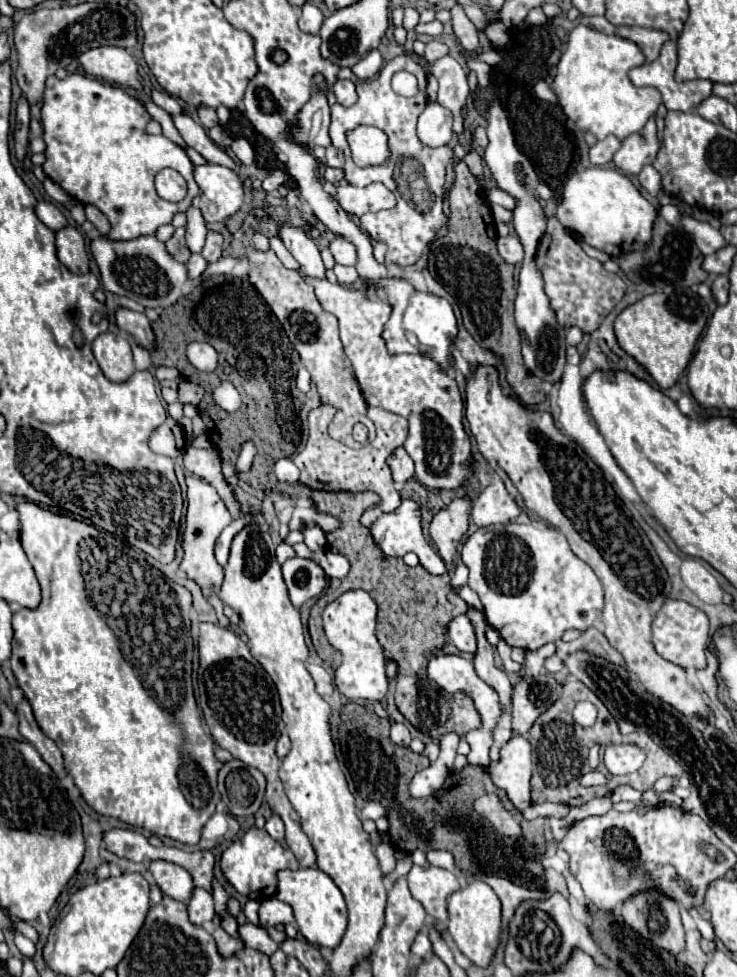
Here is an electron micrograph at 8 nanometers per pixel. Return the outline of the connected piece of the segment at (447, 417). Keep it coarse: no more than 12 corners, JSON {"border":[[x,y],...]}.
{"border":[[304,275],[338,319],[366,403],[408,419],[404,449],[428,489],[466,477],[454,377],[430,355],[388,353],[386,301]]}

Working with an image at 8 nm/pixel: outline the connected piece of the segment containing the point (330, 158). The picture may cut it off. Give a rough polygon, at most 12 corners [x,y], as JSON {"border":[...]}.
{"border":[[334,145],[326,147],[326,165],[344,167],[344,153]]}

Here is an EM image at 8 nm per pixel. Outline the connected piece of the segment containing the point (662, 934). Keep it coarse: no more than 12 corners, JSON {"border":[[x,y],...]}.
{"border":[[650,887],[624,901],[636,933],[674,955],[684,949],[680,905]]}

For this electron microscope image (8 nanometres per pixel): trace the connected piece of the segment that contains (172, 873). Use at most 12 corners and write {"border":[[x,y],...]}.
{"border":[[168,861],[148,869],[156,885],[178,901],[190,897],[194,883],[186,869]]}

